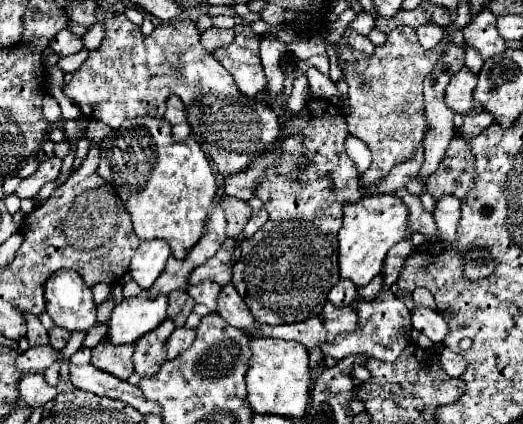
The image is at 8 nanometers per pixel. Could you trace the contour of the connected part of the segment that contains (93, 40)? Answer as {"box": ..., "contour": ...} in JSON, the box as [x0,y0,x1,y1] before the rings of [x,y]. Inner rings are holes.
{"box":[82,21,104,51],"contour":[[[98,21],[98,23],[94,23],[92,29],[82,37],[82,43],[84,43],[84,47],[88,47],[88,51],[94,51],[96,47],[100,47],[102,39],[104,39],[104,23]]]}

